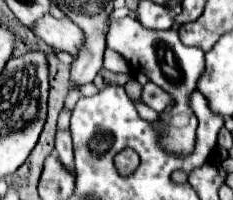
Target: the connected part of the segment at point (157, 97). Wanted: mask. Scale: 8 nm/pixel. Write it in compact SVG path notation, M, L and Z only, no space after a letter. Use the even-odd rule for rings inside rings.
M147 82L143 86L141 102L147 104L147 106L151 106L152 109L159 113L163 112L167 106L173 106L175 104L172 97L165 90L161 90L159 86L155 86L151 82Z

